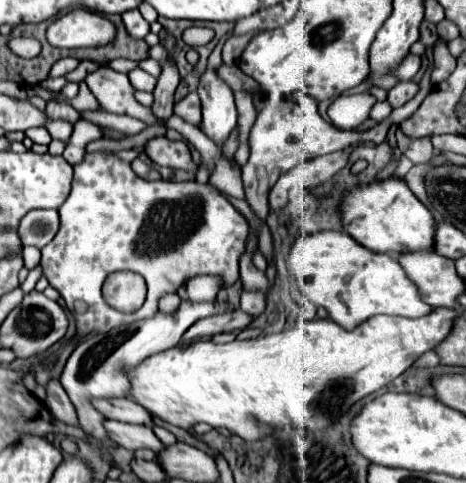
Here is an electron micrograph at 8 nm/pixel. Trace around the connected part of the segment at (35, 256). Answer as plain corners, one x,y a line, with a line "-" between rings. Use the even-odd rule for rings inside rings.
25,246
23,248
23,260
25,260
25,268
35,268
39,264
39,258
41,258
41,252
39,248
33,248
33,246

